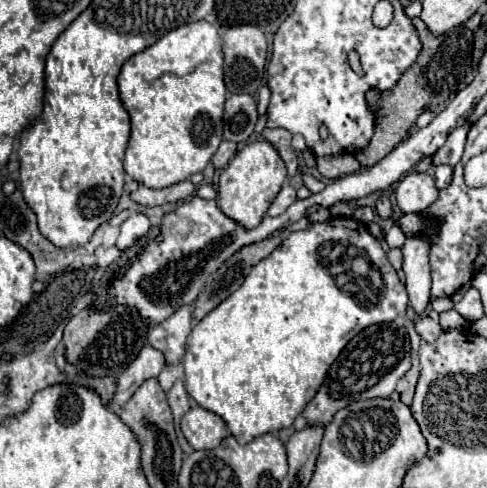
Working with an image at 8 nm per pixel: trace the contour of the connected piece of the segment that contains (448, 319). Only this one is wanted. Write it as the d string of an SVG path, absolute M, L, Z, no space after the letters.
M449 310L449 312L441 314L441 328L443 330L465 330L467 322L465 322L465 318L459 312Z

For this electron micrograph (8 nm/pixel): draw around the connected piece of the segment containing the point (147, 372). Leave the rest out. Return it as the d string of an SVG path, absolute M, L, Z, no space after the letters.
M145 346L139 352L139 356L133 360L133 364L129 364L129 368L119 376L115 402L123 406L145 380L157 378L159 372L165 368L165 364L167 364L167 360L161 350L157 350L153 346Z

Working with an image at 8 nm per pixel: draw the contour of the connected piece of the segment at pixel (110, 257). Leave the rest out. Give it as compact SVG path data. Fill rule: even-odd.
M99 246L97 250L95 250L95 258L97 258L97 262L95 262L95 268L101 268L101 270L105 270L105 268L109 268L113 262L117 262L119 258L121 258L121 250L117 250L115 246L111 246L111 248L103 248L103 246Z

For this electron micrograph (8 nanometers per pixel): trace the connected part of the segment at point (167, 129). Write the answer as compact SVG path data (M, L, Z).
M205 20L171 30L153 46L131 56L119 74L119 96L131 116L131 140L123 158L125 172L147 188L167 188L203 172L223 138L223 106L227 88L223 82L221 38Z

